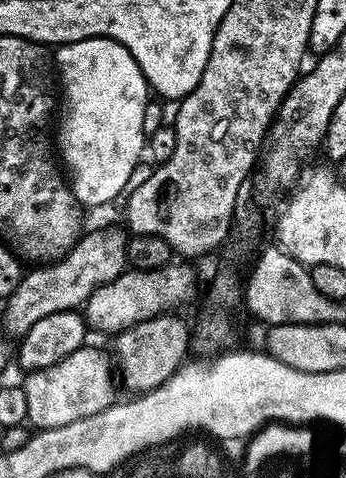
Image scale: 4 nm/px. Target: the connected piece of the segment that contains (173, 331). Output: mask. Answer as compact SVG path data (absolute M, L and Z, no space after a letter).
M178 315L153 317L144 323L135 323L131 329L117 334L115 341L118 342L114 349L118 352L116 365L120 370L120 381L128 388L135 389L135 394L141 395L160 387L187 360L186 349L188 353L192 345L192 329L189 324L186 326L180 318L174 316Z

